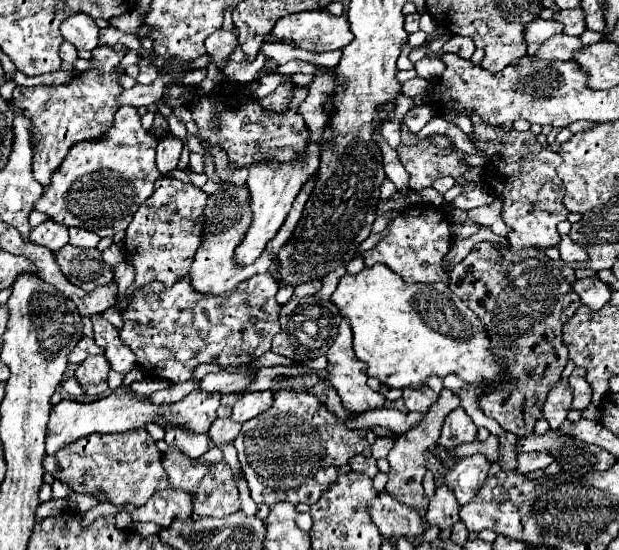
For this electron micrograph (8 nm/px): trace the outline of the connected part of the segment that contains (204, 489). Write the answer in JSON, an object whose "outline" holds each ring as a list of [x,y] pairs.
{"outline":[[[224,462],[213,464],[218,471],[212,470],[206,480],[198,486],[194,494],[194,514],[192,518],[214,516],[224,518],[240,510],[240,494],[232,482],[232,470]]]}

